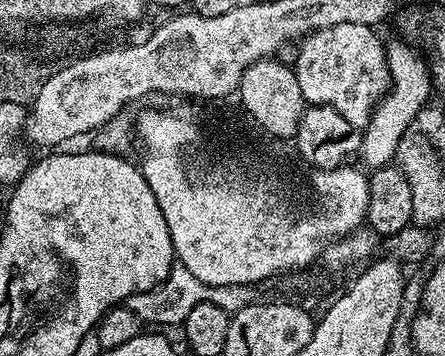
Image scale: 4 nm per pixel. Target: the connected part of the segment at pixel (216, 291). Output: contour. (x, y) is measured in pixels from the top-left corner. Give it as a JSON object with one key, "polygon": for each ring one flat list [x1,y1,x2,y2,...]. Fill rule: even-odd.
{"polygon":[[175,261,171,268,171,274,164,280,164,283,151,292,139,292,129,296,124,305,130,311,139,314,141,320,145,323,156,322,162,326,172,326,174,324,178,326,184,322,186,315,190,314,195,306,204,301,222,306,224,310,231,314,244,309,248,305,259,303,262,296,259,296,257,291,259,289,253,285,240,283,232,283,230,286,210,287,195,278,194,274,191,274,186,266,182,266,180,261]]}

